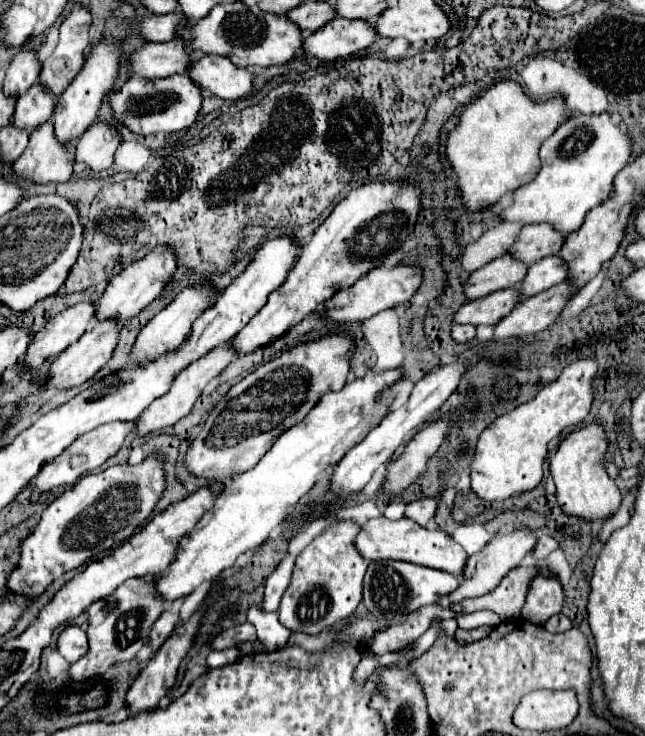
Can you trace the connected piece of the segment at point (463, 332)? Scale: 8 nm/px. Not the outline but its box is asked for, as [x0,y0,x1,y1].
[452,324,476,344]

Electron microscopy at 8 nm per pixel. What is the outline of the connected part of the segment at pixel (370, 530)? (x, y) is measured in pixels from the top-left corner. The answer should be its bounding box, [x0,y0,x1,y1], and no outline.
[356,516,468,578]

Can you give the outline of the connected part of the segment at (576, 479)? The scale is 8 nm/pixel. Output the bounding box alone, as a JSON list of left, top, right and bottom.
[550,422,622,520]

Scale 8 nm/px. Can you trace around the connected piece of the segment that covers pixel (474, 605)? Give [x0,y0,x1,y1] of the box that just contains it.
[450,568,536,620]

